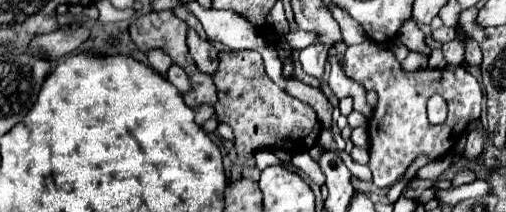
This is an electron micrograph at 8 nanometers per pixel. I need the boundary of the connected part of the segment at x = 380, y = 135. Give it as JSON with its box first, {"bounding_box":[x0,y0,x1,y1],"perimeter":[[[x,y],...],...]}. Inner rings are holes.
{"bounding_box":[342,39,482,187],"perimeter":[[[366,39],[364,43],[350,45],[346,49],[342,69],[346,77],[364,85],[366,91],[378,93],[378,107],[374,109],[372,119],[368,123],[372,143],[368,167],[372,171],[376,187],[394,185],[420,153],[426,153],[432,159],[444,157],[456,147],[458,137],[468,129],[468,125],[480,119],[482,89],[480,83],[464,67],[456,67],[456,73],[452,73],[450,69],[436,71],[428,67],[408,73],[400,67],[392,51],[384,51],[378,43]],[[436,93],[446,99],[448,117],[440,125],[430,125],[426,117],[426,103]]]}

